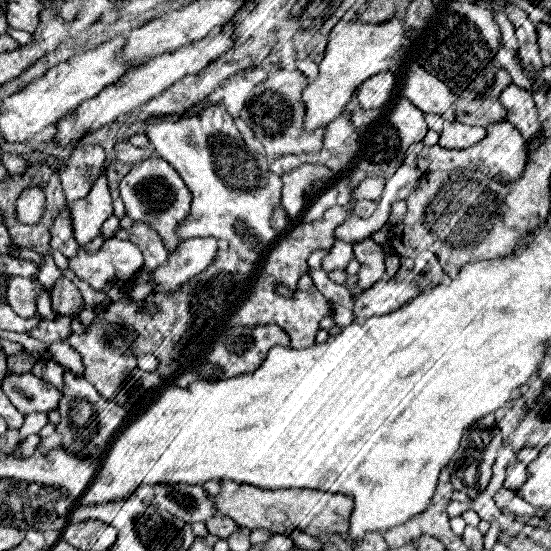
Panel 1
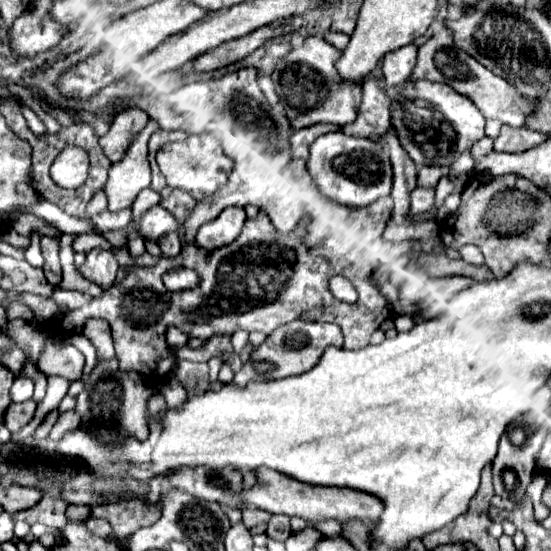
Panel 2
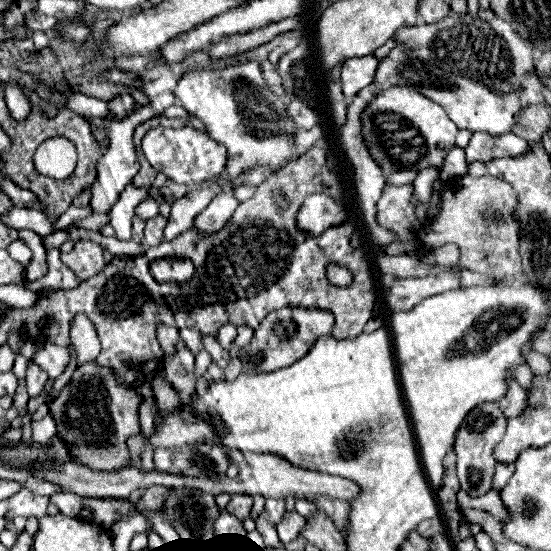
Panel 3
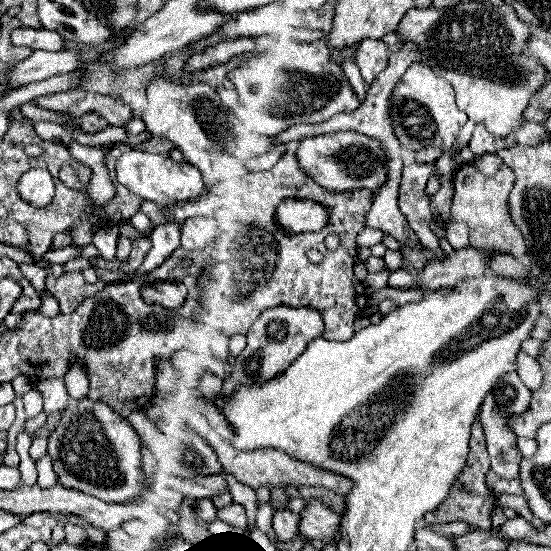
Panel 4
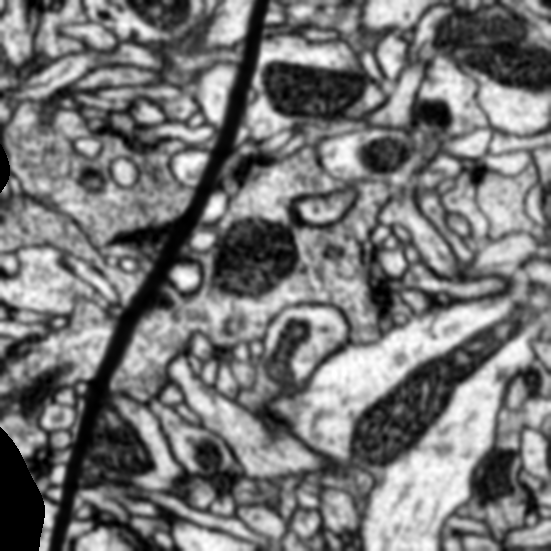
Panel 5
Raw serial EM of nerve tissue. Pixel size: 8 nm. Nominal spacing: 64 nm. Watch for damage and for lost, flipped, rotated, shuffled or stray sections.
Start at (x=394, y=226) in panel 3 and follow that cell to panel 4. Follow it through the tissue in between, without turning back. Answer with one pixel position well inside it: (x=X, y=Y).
(x=413, y=202)

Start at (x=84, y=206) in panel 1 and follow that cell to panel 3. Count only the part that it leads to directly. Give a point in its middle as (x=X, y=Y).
(x=116, y=169)

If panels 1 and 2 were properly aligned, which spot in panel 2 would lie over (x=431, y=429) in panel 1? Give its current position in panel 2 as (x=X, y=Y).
(x=474, y=431)

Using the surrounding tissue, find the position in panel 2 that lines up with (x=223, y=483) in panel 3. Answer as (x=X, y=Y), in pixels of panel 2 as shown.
(x=230, y=495)

